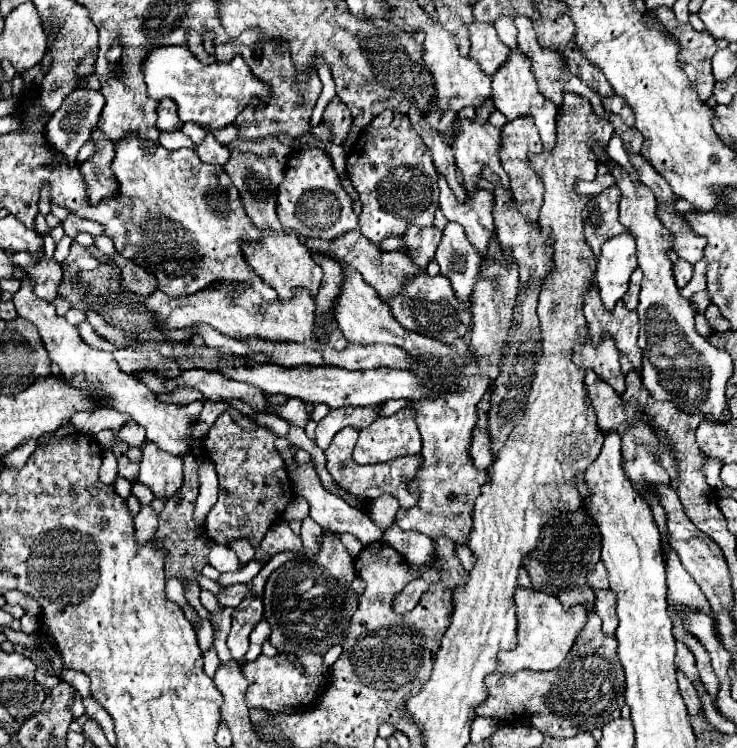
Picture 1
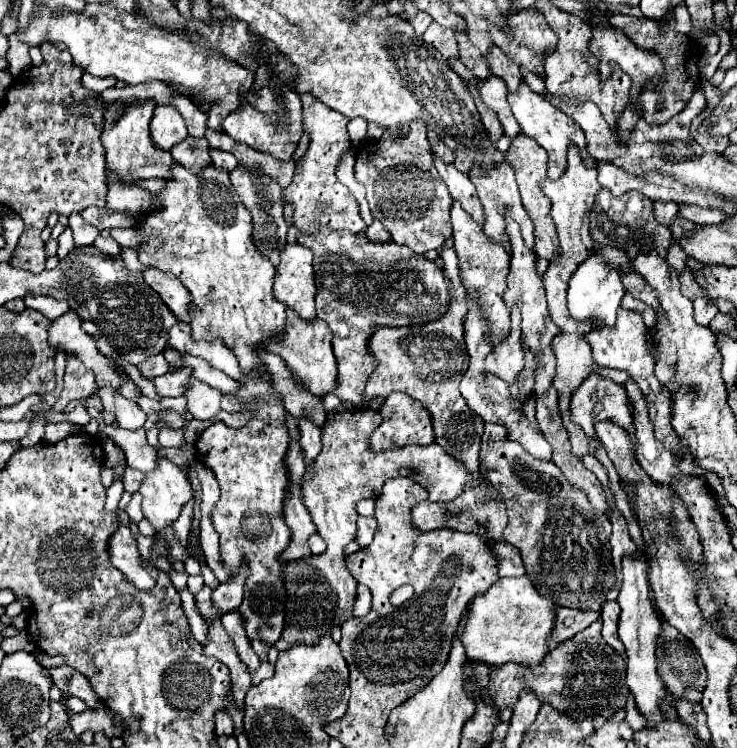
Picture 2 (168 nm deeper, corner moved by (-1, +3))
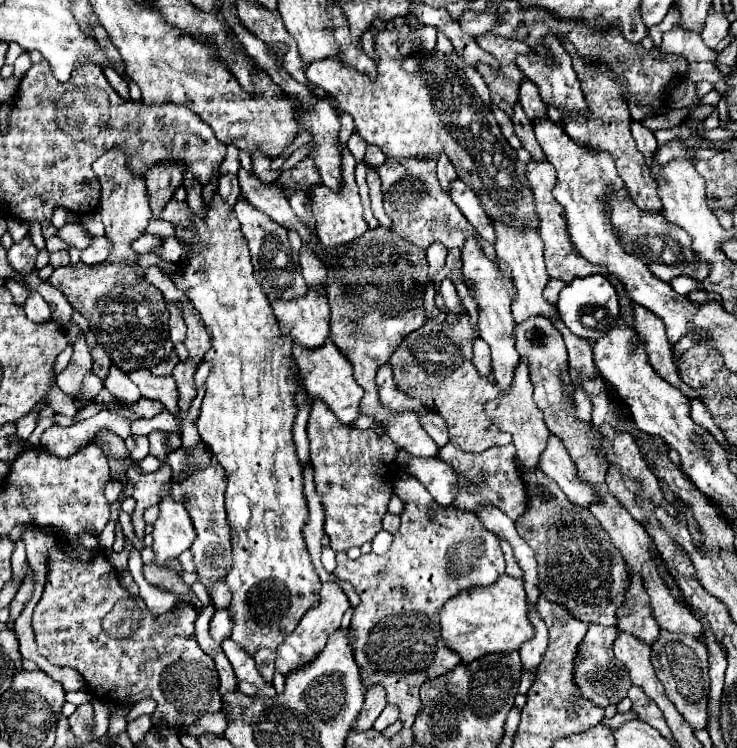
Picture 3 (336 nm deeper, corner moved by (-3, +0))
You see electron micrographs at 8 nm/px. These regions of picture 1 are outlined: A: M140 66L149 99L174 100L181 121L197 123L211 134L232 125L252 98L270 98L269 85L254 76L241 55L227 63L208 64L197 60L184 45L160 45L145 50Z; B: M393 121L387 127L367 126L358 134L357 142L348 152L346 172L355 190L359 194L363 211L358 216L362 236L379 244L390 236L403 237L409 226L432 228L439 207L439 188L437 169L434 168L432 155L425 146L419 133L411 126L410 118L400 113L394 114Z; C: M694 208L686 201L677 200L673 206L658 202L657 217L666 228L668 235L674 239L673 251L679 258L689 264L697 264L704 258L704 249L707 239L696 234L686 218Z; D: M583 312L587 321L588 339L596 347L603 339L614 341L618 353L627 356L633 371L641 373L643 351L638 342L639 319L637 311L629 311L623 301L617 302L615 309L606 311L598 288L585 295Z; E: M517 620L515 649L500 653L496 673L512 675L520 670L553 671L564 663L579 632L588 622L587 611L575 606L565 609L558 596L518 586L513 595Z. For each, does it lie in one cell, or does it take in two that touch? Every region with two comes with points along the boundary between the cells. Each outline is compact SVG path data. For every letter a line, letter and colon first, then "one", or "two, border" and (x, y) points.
A: one
B: one
C: one
D: one
E: one

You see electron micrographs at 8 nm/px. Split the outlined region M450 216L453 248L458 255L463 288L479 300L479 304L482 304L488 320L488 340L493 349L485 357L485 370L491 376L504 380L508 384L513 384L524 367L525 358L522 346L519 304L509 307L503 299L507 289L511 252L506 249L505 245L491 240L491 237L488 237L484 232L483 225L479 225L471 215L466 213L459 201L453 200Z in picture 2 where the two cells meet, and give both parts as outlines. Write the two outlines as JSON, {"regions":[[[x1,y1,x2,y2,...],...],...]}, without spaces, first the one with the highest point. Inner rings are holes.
{"regions":[[[453,200,450,216,453,248,458,255,463,288,471,296,475,296,479,304,482,304,488,320,488,340,492,346,495,346,505,339,510,331,511,308,506,305,503,297,507,289,511,252,506,249,505,245,491,240,491,237,484,232,483,225,479,225,471,215,466,213,459,201]],[[519,304,510,308,510,331,506,338,493,346,491,353,485,357,485,370,491,376,504,380,508,384,513,384,524,367,525,358,522,346]]]}

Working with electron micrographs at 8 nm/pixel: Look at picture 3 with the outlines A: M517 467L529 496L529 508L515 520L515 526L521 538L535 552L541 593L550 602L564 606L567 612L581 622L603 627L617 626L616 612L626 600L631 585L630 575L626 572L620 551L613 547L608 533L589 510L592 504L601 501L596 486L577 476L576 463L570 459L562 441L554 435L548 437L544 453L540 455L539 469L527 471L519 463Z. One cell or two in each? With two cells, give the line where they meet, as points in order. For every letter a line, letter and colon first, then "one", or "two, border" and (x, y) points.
A: two, border (539, 469), (576, 506), (588, 509)

